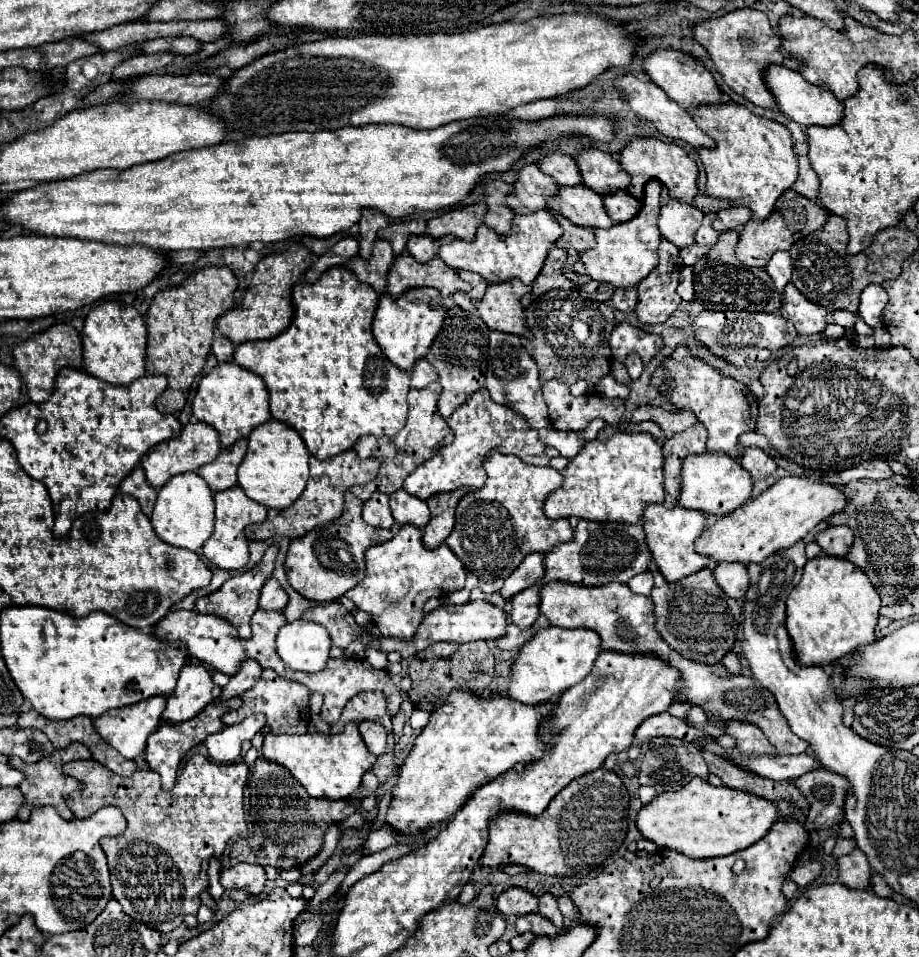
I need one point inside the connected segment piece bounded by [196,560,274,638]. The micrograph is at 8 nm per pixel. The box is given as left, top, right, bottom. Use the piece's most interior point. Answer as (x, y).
(237, 600)

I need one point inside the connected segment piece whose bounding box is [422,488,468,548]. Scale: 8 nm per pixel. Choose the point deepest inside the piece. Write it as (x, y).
(442, 506)

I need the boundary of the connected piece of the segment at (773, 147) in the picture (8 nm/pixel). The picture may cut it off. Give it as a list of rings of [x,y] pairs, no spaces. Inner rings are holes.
[[[736,102],[694,106],[690,112],[694,122],[716,140],[714,148],[698,148],[708,178],[706,194],[740,202],[760,220],[768,218],[780,194],[796,182],[798,160],[792,152],[790,130],[776,120],[752,114],[746,106]]]

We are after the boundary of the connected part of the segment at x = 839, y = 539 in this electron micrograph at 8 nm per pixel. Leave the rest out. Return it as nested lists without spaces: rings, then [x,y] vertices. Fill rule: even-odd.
[[[828,526],[816,536],[816,542],[822,546],[822,552],[832,556],[846,556],[854,544],[854,534],[848,526]]]

